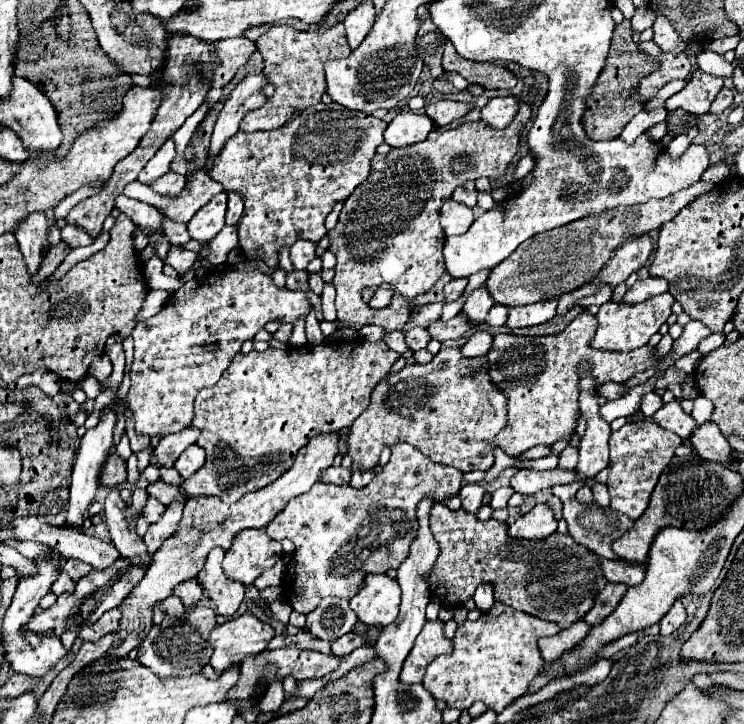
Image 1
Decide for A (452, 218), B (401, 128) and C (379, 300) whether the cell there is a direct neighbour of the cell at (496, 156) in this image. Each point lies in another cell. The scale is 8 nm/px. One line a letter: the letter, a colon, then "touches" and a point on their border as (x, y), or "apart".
A: touches (439, 217)
B: touches (414, 143)
C: touches (376, 308)

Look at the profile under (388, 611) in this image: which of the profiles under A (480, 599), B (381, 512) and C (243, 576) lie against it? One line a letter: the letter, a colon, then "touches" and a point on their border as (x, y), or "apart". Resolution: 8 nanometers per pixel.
A: apart
B: touches (363, 582)
C: apart

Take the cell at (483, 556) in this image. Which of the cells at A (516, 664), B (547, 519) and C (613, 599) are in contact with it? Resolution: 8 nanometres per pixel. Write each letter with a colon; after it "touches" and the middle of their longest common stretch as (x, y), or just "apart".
A: touches (529, 613)
B: touches (526, 538)
C: touches (594, 599)

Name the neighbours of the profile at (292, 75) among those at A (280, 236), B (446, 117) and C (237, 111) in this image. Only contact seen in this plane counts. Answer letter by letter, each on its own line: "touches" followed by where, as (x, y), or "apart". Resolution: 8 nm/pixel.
A: touches (281, 125)
B: apart
C: touches (251, 111)

